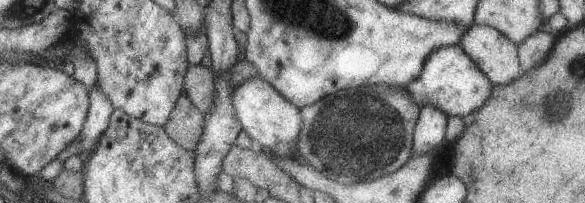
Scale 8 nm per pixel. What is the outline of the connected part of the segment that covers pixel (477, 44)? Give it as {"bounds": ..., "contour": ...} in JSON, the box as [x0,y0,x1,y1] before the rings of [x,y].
{"bounds":[458,23,523,86],"contour":[[[473,23],[459,37],[458,44],[493,86],[506,85],[523,71],[516,45],[495,28]]]}

